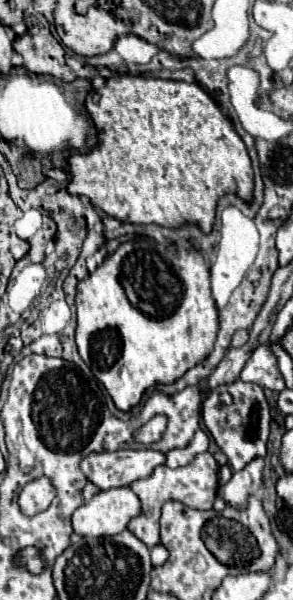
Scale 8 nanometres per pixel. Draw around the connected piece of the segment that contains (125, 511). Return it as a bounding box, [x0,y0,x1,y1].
[72,487,140,537]

